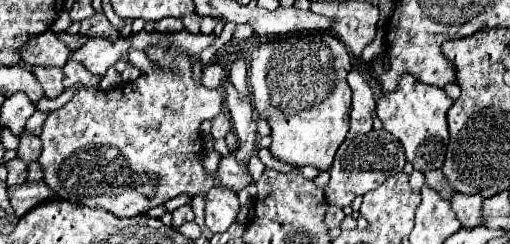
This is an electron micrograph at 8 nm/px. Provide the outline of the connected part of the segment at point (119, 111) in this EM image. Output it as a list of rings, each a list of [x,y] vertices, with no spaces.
[[[145,50],[145,54],[157,64],[151,74],[141,74],[135,82],[123,82],[111,90],[79,90],[63,108],[47,114],[39,136],[43,142],[39,164],[45,174],[43,182],[59,198],[131,218],[179,194],[207,196],[213,186],[221,186],[219,174],[207,174],[203,168],[199,127],[203,120],[213,120],[221,114],[223,94],[193,80],[191,58],[175,58],[177,54],[165,54],[165,50]]]

